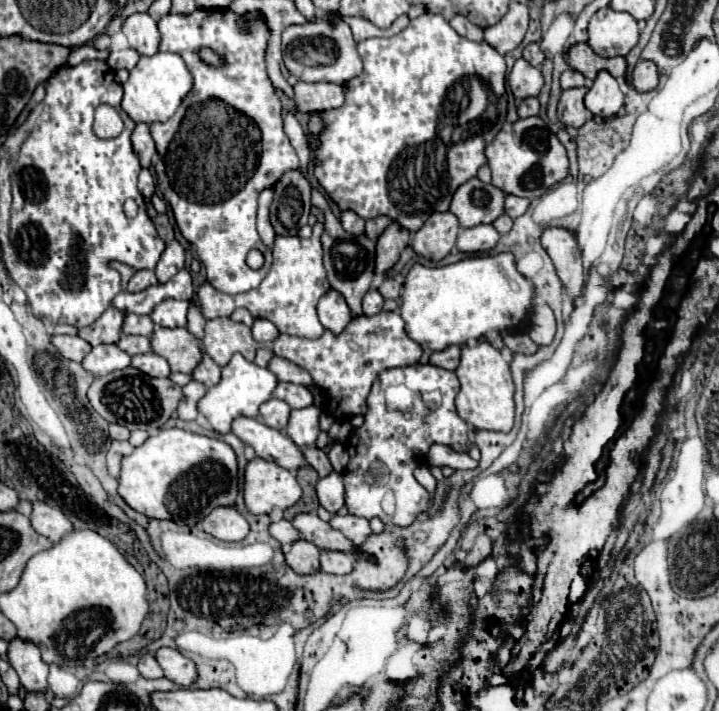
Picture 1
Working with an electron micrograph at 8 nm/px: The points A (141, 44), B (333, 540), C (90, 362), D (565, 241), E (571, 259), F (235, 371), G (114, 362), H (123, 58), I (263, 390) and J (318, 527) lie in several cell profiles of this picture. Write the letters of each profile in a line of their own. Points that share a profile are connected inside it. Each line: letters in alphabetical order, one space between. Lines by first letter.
A
B J
C G
D E
F I
H

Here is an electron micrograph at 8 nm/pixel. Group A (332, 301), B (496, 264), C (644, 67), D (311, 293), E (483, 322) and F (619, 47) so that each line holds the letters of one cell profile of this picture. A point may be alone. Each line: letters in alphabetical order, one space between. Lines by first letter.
A
B E
C
D
F

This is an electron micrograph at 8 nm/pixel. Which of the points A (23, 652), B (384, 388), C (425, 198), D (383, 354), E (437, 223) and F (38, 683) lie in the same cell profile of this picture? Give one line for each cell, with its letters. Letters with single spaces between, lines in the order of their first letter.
A F
B
C
D
E

